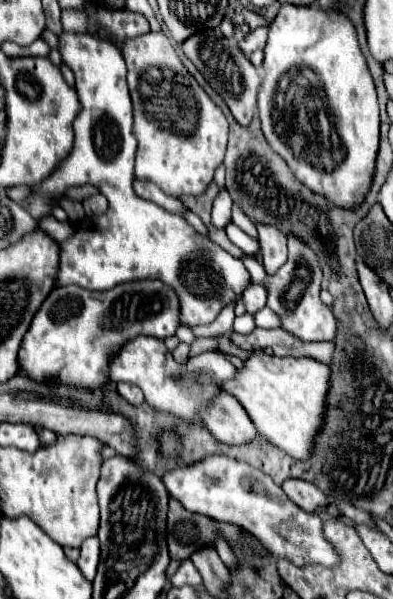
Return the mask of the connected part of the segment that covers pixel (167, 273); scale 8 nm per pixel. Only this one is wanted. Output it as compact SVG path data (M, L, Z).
M63 32L59 36L59 52L63 62L73 70L75 74L75 90L81 102L81 114L73 122L75 130L75 148L71 154L61 162L61 166L45 178L35 192L29 198L27 210L39 220L47 214L47 198L61 198L63 192L69 186L77 186L83 182L97 184L99 192L108 200L108 209L103 216L97 216L93 220L83 220L75 232L59 244L59 270L55 278L55 286L67 286L77 284L87 290L107 290L117 286L119 282L131 282L131 280L161 280L165 286L169 286L181 304L179 320L185 326L197 326L197 324L211 324L219 312L233 302L237 296L245 292L245 288L251 284L251 276L243 262L239 258L233 258L229 252L225 252L219 244L211 242L207 236L199 234L183 216L171 214L157 204L139 198L133 192L133 160L135 160L135 148L137 140L133 136L133 108L127 88L127 64L121 54L121 50L93 34L69 34Z

